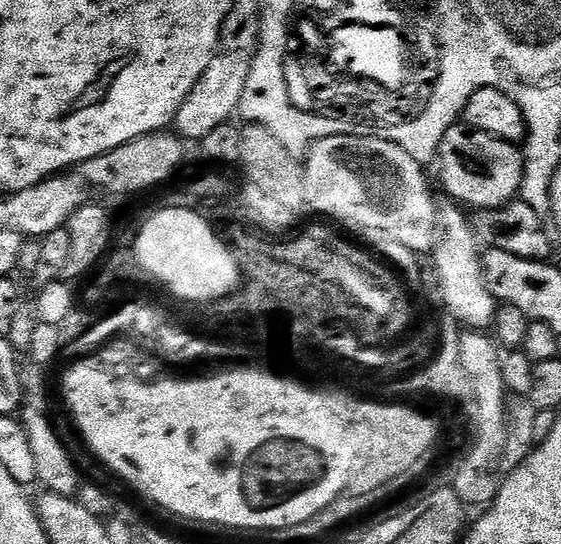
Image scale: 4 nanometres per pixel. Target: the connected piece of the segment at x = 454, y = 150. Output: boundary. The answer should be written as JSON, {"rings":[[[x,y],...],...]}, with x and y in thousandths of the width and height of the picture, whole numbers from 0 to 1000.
{"rings":[[[820,228],[804,232],[788,250],[781,278],[783,305],[784,335],[806,362],[800,366],[829,381],[843,379],[848,390],[904,379],[925,358],[934,329],[934,287],[914,263],[898,261],[866,243],[832,237]]]}

